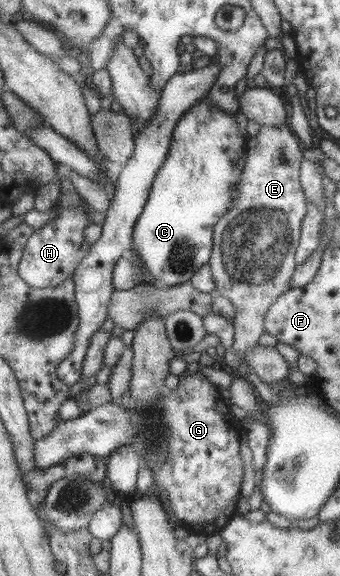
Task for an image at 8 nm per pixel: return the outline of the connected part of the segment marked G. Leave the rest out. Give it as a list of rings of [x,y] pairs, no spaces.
[[[184,370],[178,376],[178,384],[174,390],[165,390],[158,398],[156,410],[140,410],[140,407],[129,405],[120,406],[120,402],[108,402],[101,406],[90,408],[85,414],[80,414],[75,419],[64,420],[56,424],[56,429],[42,439],[36,440],[34,463],[39,469],[44,469],[64,460],[86,452],[90,455],[106,459],[114,449],[122,445],[132,445],[144,459],[146,451],[164,451],[166,460],[160,464],[143,465],[148,467],[154,479],[153,488],[164,501],[172,522],[180,525],[189,534],[218,534],[219,531],[235,515],[236,503],[240,495],[240,481],[242,481],[242,459],[238,452],[239,433],[242,427],[239,420],[230,412],[230,407],[220,395],[219,389],[214,387],[208,379],[205,379],[198,371],[188,373]]]

